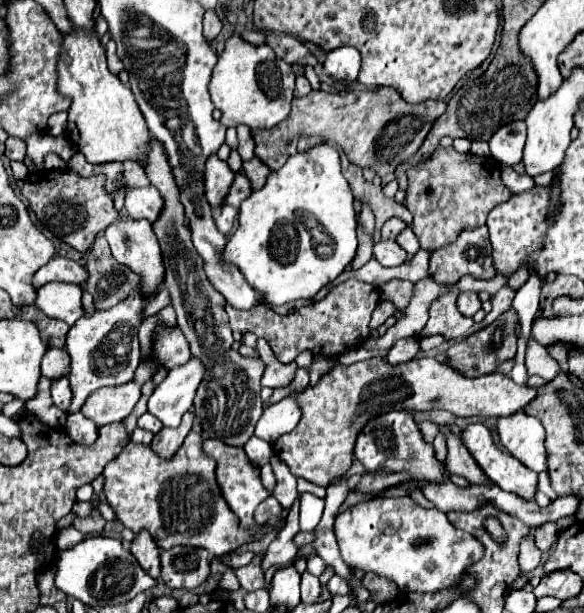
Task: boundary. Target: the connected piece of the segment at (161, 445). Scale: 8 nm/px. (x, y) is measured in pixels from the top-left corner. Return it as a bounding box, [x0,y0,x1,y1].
[151,412,193,458]

